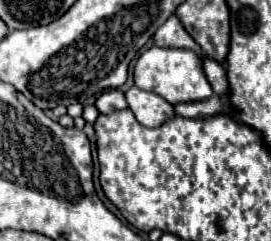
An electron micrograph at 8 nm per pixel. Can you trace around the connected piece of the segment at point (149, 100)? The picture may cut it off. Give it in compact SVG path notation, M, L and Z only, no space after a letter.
M133 86L125 92L125 98L127 98L129 108L135 114L135 118L147 128L157 128L163 122L167 122L169 118L175 118L173 104L169 104L165 98L161 98L155 92L145 92L145 90Z

